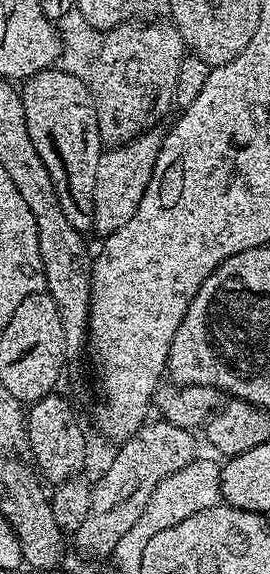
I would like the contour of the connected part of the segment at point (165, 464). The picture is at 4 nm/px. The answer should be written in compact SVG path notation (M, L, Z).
M156 418L153 424L141 424L139 430L117 447L120 449L108 469L94 480L90 514L86 514L74 534L77 546L92 556L111 557L118 546L118 538L125 536L130 526L142 518L142 510L146 510L146 502L150 502L150 494L154 494L158 482L197 459L194 437L191 431L169 424L163 418Z

